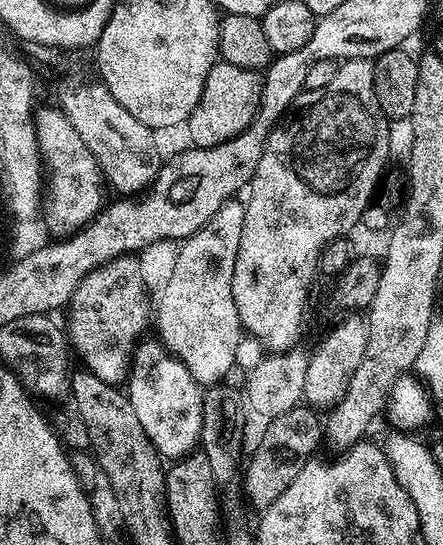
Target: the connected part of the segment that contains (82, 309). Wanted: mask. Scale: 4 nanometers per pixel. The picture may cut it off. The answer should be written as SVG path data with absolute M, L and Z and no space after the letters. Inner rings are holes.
M118 259L89 273L73 293L73 300L67 309L68 313L67 337L76 356L77 353L81 356L84 368L99 375L99 379L103 379L103 383L120 386L129 376L133 364L133 351L143 337L141 332L148 325L150 328L151 325L151 297L146 292L143 279L140 277L138 262L133 259Z

